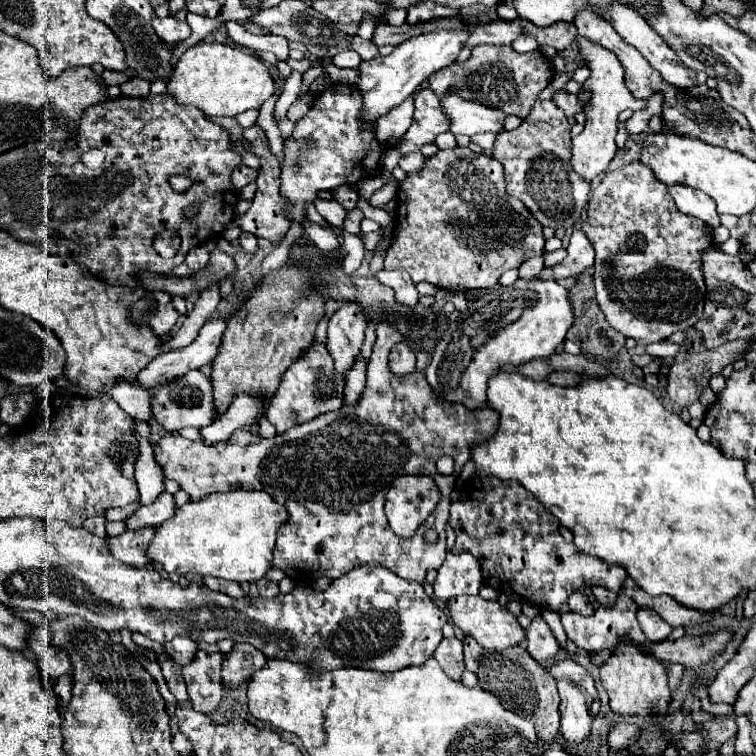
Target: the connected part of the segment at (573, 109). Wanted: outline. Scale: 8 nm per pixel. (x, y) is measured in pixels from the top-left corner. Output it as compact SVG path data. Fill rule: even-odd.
M566 90L556 92L552 100L556 102L556 106L558 106L560 110L564 110L564 114L568 114L568 118L572 118L576 112L584 112L584 108L588 106L588 104L580 102L576 94L570 94L570 92L566 92Z

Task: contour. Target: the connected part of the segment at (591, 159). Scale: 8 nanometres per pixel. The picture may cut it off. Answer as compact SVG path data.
M580 38L580 52L582 52L582 60L586 62L586 66L590 68L590 78L584 82L584 88L588 92L592 92L590 98L590 106L586 108L586 126L582 130L582 134L578 134L576 138L572 138L572 158L570 164L574 168L574 172L578 172L584 180L592 182L596 176L600 176L602 172L606 172L610 160L616 156L616 124L618 124L618 114L626 108L632 111L642 110L644 102L632 98L630 90L624 86L624 70L622 64L618 62L618 58L614 58L614 54L610 54L610 50L602 50L602 46L594 46L590 40Z

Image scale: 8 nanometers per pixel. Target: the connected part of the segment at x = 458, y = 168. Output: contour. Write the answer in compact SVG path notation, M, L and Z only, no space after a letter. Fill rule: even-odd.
M456 146L452 150L438 150L432 158L426 158L424 168L408 174L400 184L396 226L384 268L406 270L416 284L430 282L442 290L468 292L496 286L502 272L518 268L524 260L542 254L542 224L528 214L522 202L504 194L502 164L486 154L476 154L470 148Z

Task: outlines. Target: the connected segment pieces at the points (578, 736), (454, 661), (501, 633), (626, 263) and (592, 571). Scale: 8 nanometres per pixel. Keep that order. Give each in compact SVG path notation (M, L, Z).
M570 680L558 682L560 692L560 714L562 714L562 736L570 744L582 742L592 728L592 716L586 706L584 692Z
M444 638L432 656L436 658L436 662L448 678L460 680L460 674L464 672L464 654L462 642L458 638Z
M454 596L446 602L446 606L448 606L452 622L464 632L464 636L472 636L480 646L484 646L488 650L522 644L526 638L526 632L518 624L518 620L506 608L502 608L498 602L484 600L482 596Z
M642 162L624 164L618 170L604 174L602 182L594 188L582 230L588 234L596 250L596 300L612 328L646 346L660 342L678 330L688 330L700 320L706 294L700 254L706 246L712 246L710 228L704 222L698 222L698 218L680 214L668 188L662 186L662 182L658 182Z
M472 480L466 486L464 498L452 504L450 526L456 532L456 544L450 552L470 552L476 556L488 586L498 592L518 594L518 600L532 602L534 606L548 604L554 612L584 584L622 592L622 584L628 578L624 566L606 564L600 558L578 552L572 542L566 542L558 534L558 518L516 480Z

